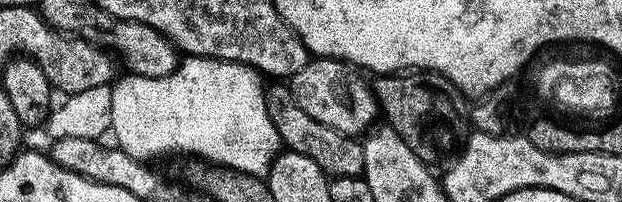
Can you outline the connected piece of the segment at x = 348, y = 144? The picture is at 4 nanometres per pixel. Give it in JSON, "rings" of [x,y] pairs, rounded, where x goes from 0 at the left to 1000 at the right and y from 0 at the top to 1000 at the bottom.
{"rings":[[[458,406],[436,411],[426,436],[429,550],[449,649],[452,703],[468,748],[502,777],[502,797],[508,797],[508,817],[514,817],[514,837],[523,847],[526,871],[582,866],[585,757],[580,703],[574,683],[550,668],[540,639],[495,579],[495,559],[482,540],[482,520]]]}

